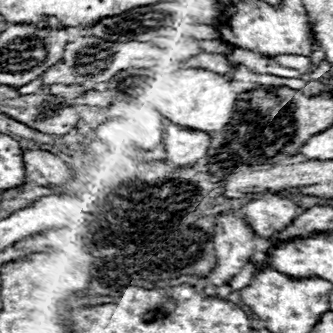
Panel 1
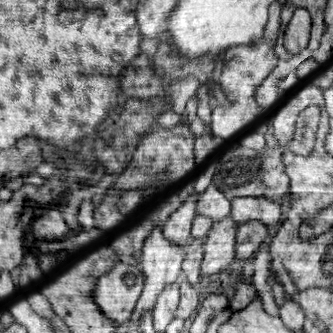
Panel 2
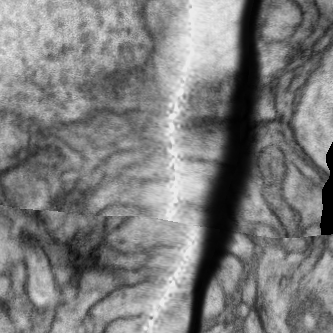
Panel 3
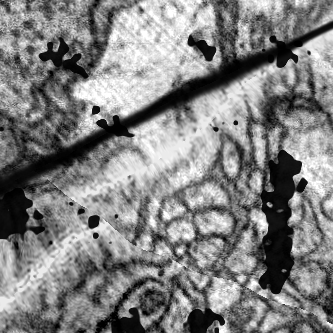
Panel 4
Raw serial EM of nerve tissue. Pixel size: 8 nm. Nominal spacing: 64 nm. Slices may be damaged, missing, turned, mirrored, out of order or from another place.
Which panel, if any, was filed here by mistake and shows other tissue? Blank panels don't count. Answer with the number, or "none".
1

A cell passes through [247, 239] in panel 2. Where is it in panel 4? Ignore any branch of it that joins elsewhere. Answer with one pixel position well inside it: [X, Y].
[204, 253]

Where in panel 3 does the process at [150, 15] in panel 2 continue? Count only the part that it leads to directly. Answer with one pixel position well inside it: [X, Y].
[159, 8]

